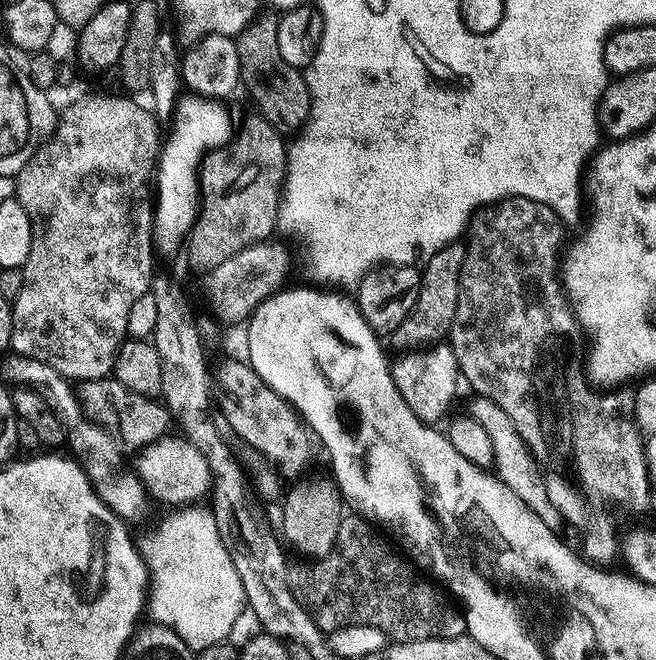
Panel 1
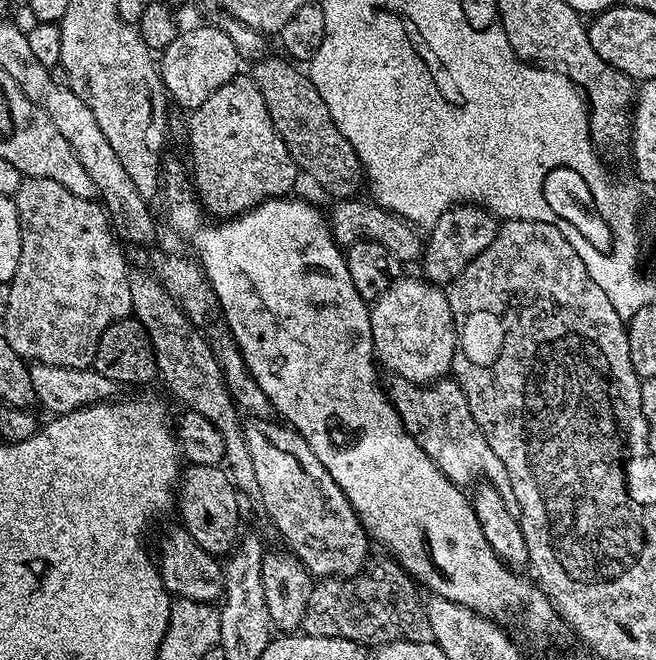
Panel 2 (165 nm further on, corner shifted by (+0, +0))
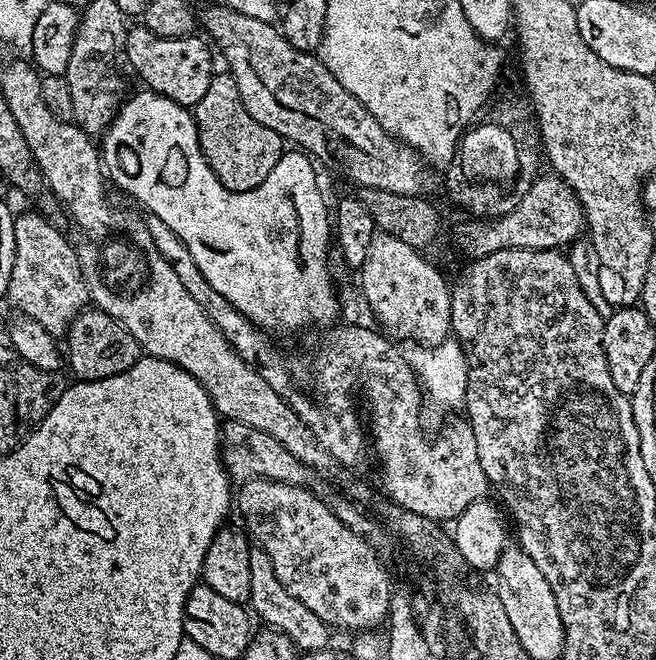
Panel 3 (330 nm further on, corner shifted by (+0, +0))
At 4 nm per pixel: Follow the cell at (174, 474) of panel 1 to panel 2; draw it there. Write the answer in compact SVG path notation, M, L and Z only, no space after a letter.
M193 464L183 469L178 481L178 508L184 528L211 556L224 558L236 547L241 535L240 503L235 486L217 465Z

